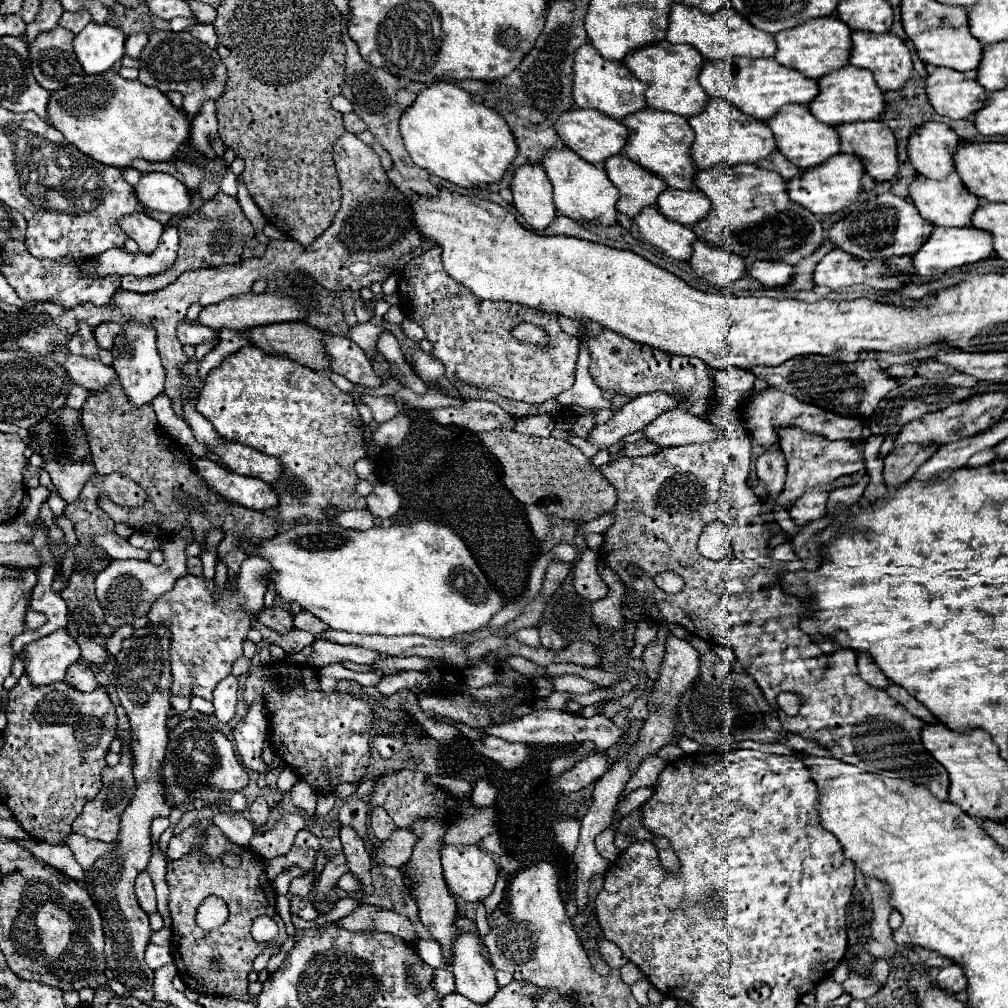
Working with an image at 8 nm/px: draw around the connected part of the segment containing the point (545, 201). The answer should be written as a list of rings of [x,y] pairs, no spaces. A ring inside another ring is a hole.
[[[527,164],[515,172],[511,182],[513,206],[533,230],[543,230],[555,220],[553,186],[541,164]]]

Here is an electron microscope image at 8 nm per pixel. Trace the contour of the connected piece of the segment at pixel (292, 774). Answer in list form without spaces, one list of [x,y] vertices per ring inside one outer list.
[[[287,765],[285,769],[279,774],[277,786],[282,793],[285,793],[290,791],[299,779],[300,778],[298,774]]]

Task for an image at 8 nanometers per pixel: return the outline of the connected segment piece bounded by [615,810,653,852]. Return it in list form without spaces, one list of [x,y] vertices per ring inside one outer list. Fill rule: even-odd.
[[[633,810],[631,814],[627,814],[619,828],[617,828],[617,836],[615,836],[615,846],[623,852],[625,848],[629,848],[633,842],[641,842],[641,840],[651,840],[653,834],[643,826],[643,816],[641,810]]]

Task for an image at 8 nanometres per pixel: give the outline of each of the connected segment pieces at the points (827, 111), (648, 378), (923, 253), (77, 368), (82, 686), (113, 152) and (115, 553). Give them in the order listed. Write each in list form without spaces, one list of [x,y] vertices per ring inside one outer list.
[[[847,64],[847,68],[839,68],[839,72],[829,72],[819,80],[819,96],[809,104],[809,110],[817,120],[829,126],[859,120],[877,120],[883,114],[883,92],[875,84],[871,72]]]
[[[603,330],[595,338],[583,338],[581,346],[585,346],[591,354],[589,374],[601,390],[627,398],[637,398],[649,392],[667,392],[681,398],[679,408],[691,412],[693,416],[709,420],[709,412],[715,408],[715,380],[711,368],[707,368],[703,360],[671,356],[667,352],[627,340],[611,330]]]
[[[937,226],[931,232],[929,240],[913,254],[913,262],[921,276],[933,276],[933,274],[945,274],[953,268],[961,268],[967,264],[987,260],[989,256],[993,256],[993,236],[989,232],[983,232],[975,226],[963,226],[963,228]]]
[[[67,354],[67,358],[63,360],[63,368],[67,376],[71,376],[73,384],[79,384],[87,390],[105,390],[105,386],[113,378],[117,378],[115,370],[101,364],[101,360],[91,360],[75,354]]]
[[[75,662],[71,668],[67,668],[65,682],[81,692],[93,692],[97,688],[97,672],[83,662]]]
[[[115,70],[89,74],[77,86],[53,92],[47,112],[49,124],[63,132],[67,142],[97,162],[115,168],[131,168],[137,158],[169,162],[191,136],[191,118],[175,108],[159,88],[125,80]]]
[[[113,534],[97,536],[95,544],[99,544],[111,558],[139,558],[139,560],[149,560],[149,554],[145,550],[135,548],[125,538],[119,538],[119,536],[113,536]]]

